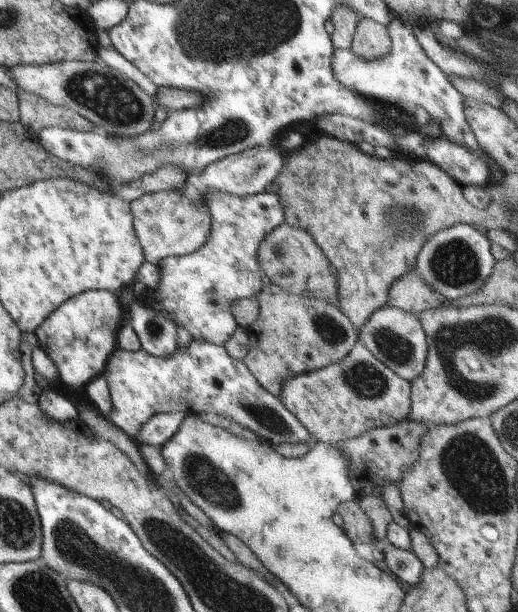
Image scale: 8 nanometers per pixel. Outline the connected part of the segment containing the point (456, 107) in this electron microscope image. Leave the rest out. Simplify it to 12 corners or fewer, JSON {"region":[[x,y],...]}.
{"region":[[395,16],[391,53],[335,49],[339,83],[365,99],[422,107],[480,160],[463,94]]}

